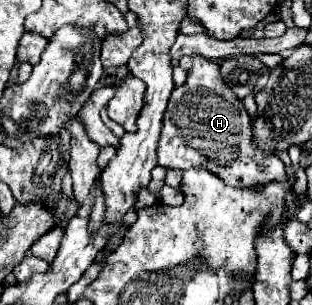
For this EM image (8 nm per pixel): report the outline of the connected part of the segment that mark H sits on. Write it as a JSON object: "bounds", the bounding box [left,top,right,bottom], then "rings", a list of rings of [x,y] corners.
{"bounds":[157,56,287,186],"rings":[[[193,56],[193,68],[183,86],[175,88],[165,110],[163,132],[157,148],[159,166],[187,170],[205,166],[231,186],[263,186],[273,180],[287,180],[285,166],[275,154],[257,148],[253,140],[253,120],[243,102],[223,84],[219,64]]]}

